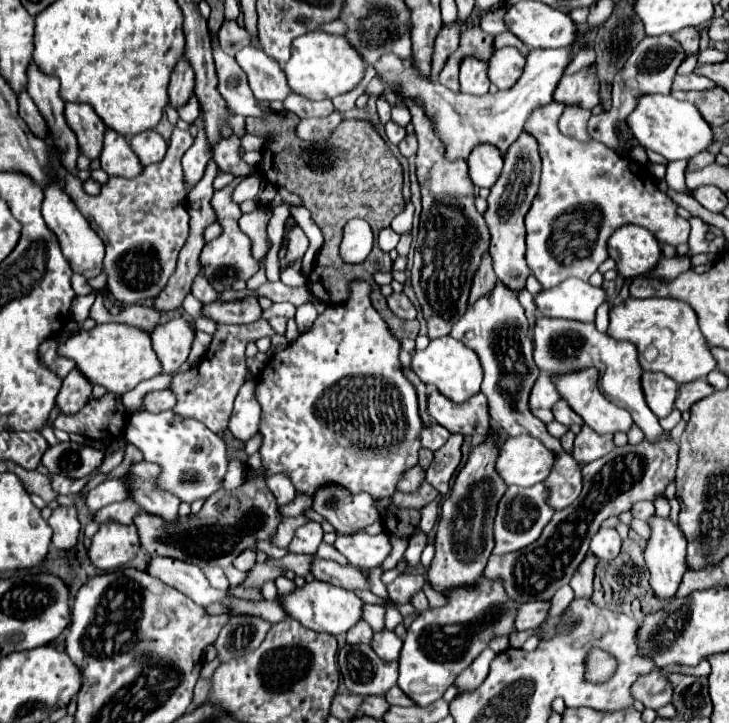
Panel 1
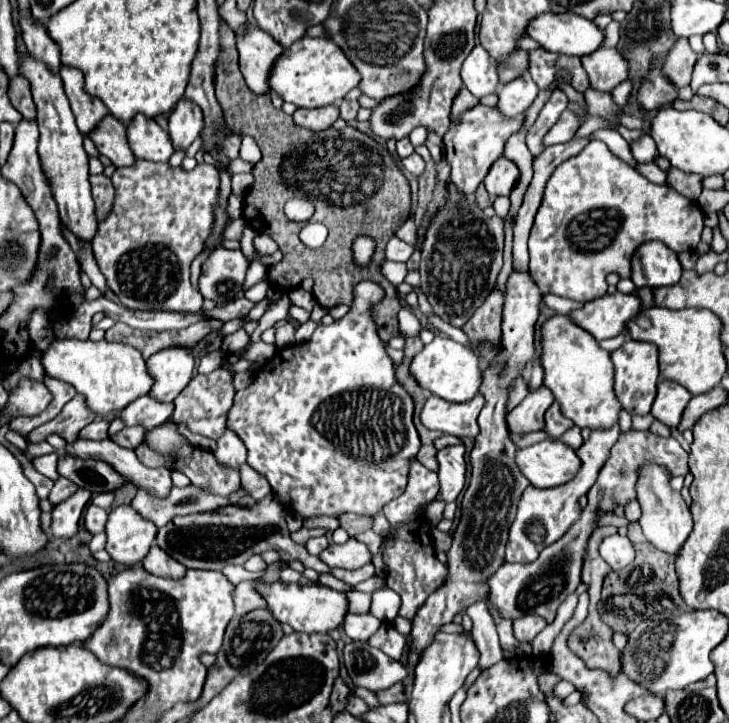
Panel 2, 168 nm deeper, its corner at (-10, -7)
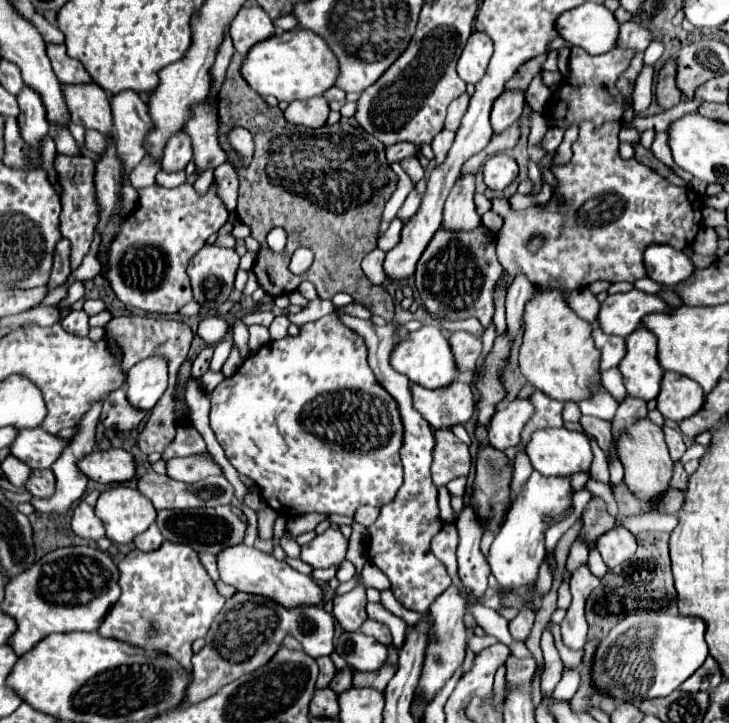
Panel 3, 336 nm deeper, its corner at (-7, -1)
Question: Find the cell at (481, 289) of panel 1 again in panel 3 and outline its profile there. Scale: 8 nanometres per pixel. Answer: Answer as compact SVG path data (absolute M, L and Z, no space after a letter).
M453 332L449 336L451 350L455 352L455 366L459 366L459 380L471 382L471 376L477 366L477 358L481 356L481 340L467 332Z

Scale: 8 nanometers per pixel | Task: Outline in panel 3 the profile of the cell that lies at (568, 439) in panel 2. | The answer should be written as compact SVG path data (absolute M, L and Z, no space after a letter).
M565 402L563 420L565 420L565 422L579 422L579 418L581 418L581 410L579 410L577 402Z

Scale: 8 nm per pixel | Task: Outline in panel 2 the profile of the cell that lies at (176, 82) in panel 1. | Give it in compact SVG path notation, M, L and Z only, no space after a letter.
M180 100L170 114L168 120L170 128L170 140L174 146L188 148L202 130L202 112L198 112L196 104L190 104L190 100Z

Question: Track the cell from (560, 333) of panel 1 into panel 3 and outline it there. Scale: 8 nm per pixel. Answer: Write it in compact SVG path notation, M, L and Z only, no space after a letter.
M647 328L635 330L627 338L627 354L619 364L625 388L631 396L653 400L659 394L663 366L657 360L657 338Z

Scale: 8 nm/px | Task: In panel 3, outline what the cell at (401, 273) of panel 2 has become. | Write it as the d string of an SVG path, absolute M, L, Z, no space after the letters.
M375 248L363 258L363 272L373 284L383 284L387 280L383 272L383 260L385 260L385 252L379 248Z

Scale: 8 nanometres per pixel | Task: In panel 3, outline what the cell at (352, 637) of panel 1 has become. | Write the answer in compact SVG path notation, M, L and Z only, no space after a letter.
M355 572L355 578L357 578L357 586L347 594L337 594L333 600L333 616L339 622L339 626L347 632L359 630L359 626L367 618L367 612L365 612L367 598L365 598L361 574Z

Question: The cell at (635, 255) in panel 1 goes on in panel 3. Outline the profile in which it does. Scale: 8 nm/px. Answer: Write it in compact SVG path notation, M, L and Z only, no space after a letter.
M651 244L645 250L645 266L649 278L665 286L677 286L695 272L693 262L683 252L659 244Z

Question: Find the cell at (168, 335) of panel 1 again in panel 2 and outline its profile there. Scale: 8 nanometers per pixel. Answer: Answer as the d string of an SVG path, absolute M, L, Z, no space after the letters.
M164 348L146 360L154 376L150 396L162 402L172 402L190 382L194 372L194 354L190 348Z

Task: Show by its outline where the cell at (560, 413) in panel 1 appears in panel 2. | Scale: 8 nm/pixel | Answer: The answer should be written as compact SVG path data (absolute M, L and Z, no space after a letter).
M554 402L550 408L548 408L548 412L546 412L546 428L544 428L544 432L548 432L550 436L556 436L556 438L560 438L568 428L572 428L574 424L572 424L572 420L568 420L566 416L562 416L562 412L560 412L560 408L558 408L558 402Z

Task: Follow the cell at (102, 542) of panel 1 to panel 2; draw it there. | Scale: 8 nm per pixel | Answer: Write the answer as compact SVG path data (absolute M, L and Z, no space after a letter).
M124 504L110 510L106 536L106 552L110 554L110 558L118 564L134 566L146 558L146 552L154 544L156 526L140 518L140 514L132 510L132 506Z

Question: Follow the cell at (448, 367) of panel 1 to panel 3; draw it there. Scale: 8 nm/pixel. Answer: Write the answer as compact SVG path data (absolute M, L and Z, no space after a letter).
M421 326L415 332L407 332L399 342L395 344L395 350L391 352L391 366L405 374L413 384L427 386L427 388L441 388L455 380L457 366L449 348L447 338L437 326Z

